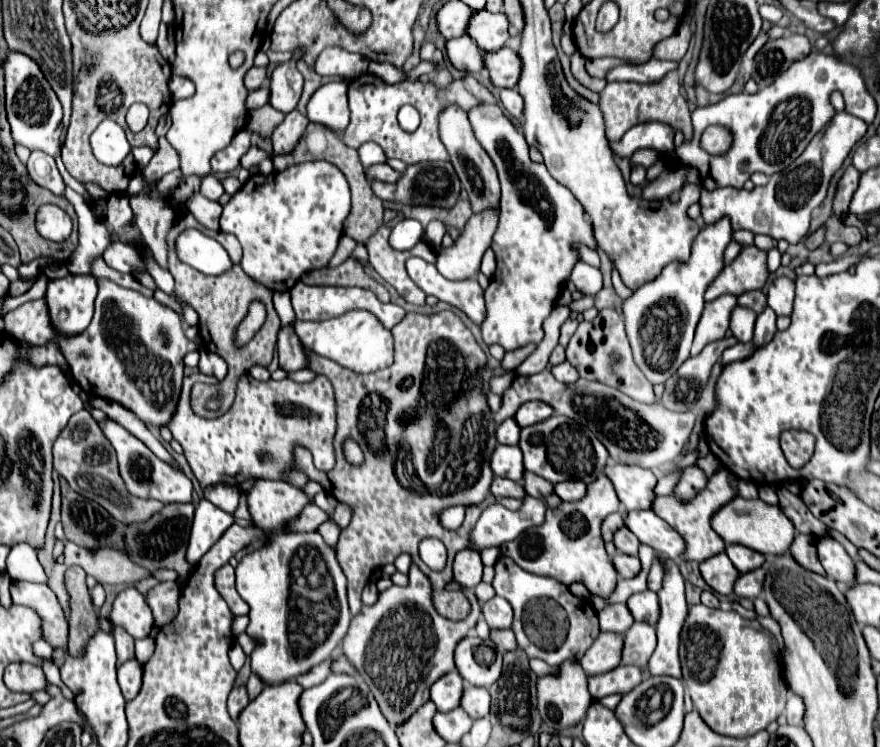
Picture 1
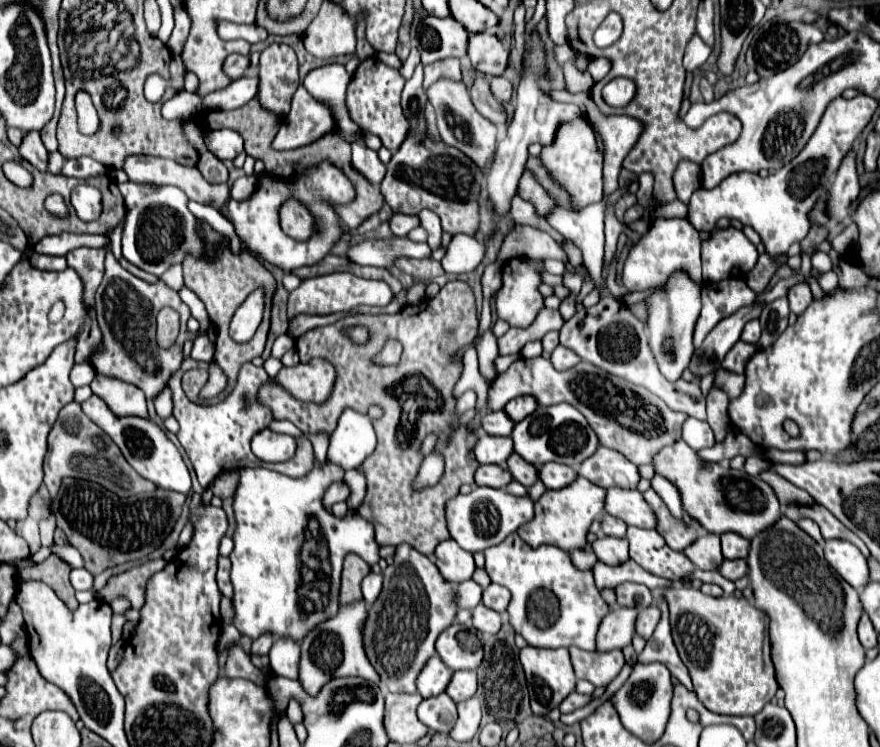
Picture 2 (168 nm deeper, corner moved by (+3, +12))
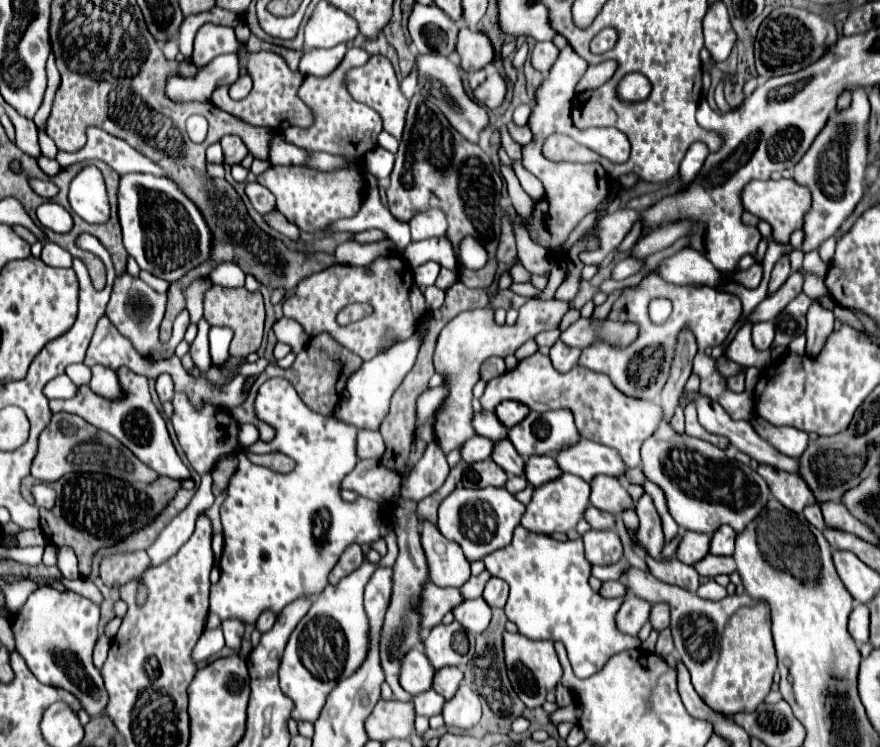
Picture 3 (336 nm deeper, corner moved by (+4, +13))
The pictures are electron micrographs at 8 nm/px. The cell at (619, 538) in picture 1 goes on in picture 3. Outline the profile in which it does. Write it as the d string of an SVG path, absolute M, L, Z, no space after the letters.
M592 505L584 511L584 519L590 523L592 529L612 529L614 527L614 515L604 513Z

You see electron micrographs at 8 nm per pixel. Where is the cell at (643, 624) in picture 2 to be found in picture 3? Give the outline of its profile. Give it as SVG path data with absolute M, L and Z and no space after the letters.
M656 603L656 605L652 605L650 623L658 631L662 631L662 629L666 629L670 625L670 607L668 607L668 603Z

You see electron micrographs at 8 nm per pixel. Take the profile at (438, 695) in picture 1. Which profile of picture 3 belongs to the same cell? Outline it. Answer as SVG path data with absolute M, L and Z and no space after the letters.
M420 649L408 651L400 663L400 685L410 695L424 693L432 689L434 679L434 667L428 663L426 655Z

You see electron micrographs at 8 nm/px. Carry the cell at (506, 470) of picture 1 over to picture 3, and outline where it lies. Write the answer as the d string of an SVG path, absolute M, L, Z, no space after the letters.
M474 435L472 439L464 441L462 447L460 447L460 457L464 463L472 465L476 461L482 461L482 459L488 459L490 453L492 453L492 441L490 439L484 439L484 437L478 437Z

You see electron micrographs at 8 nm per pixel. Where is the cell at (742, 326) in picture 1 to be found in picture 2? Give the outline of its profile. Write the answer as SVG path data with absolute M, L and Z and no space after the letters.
M749 320L749 324L745 324L745 328L743 328L743 332L741 332L741 340L743 340L743 342L753 342L753 344L757 344L759 336L761 336L759 320Z

